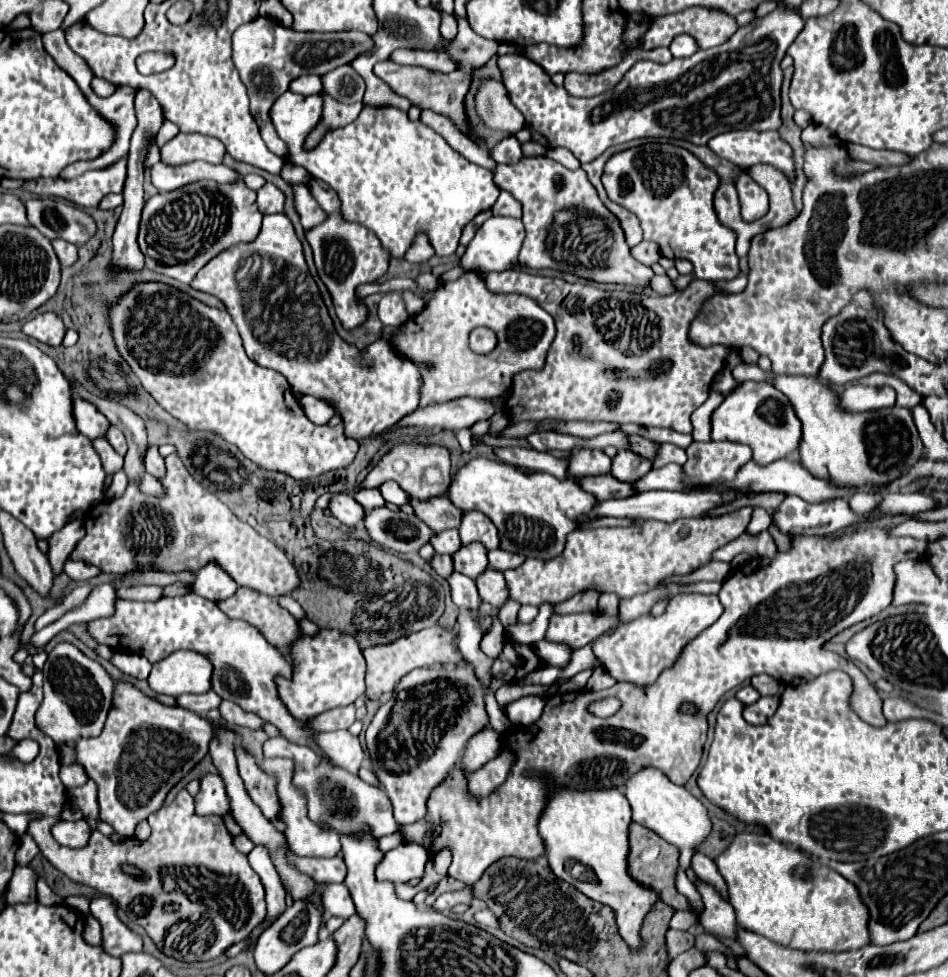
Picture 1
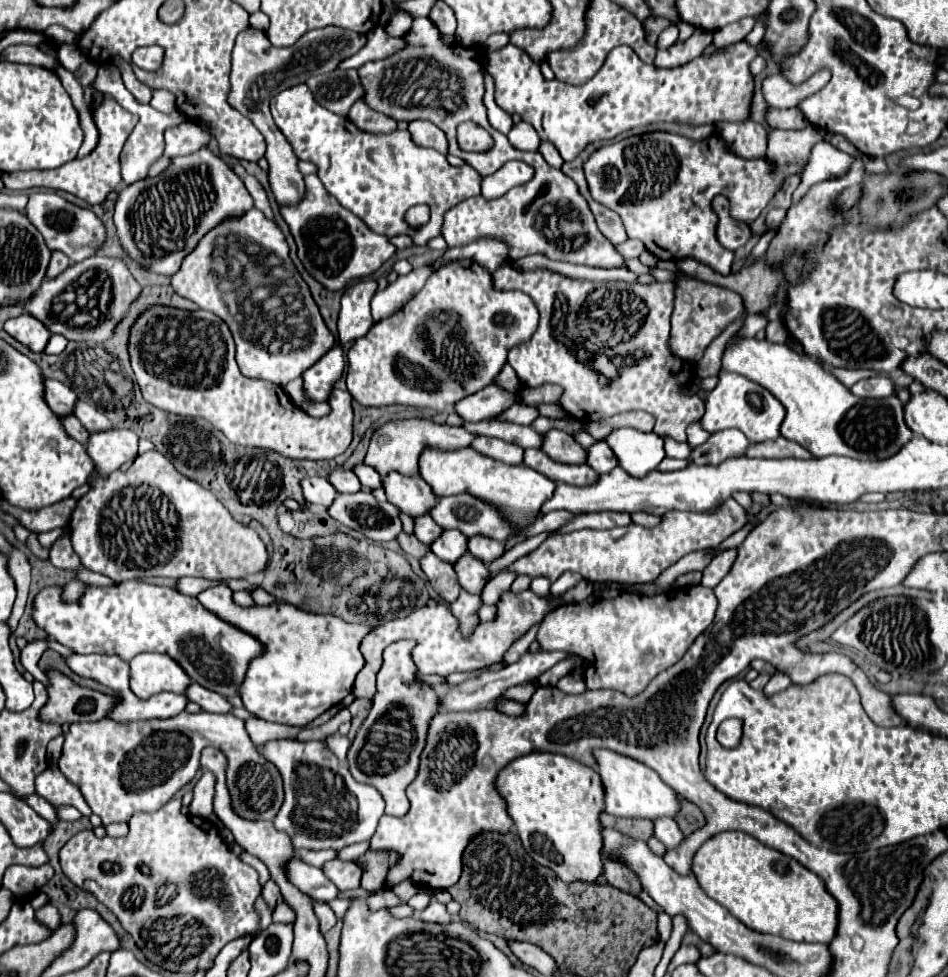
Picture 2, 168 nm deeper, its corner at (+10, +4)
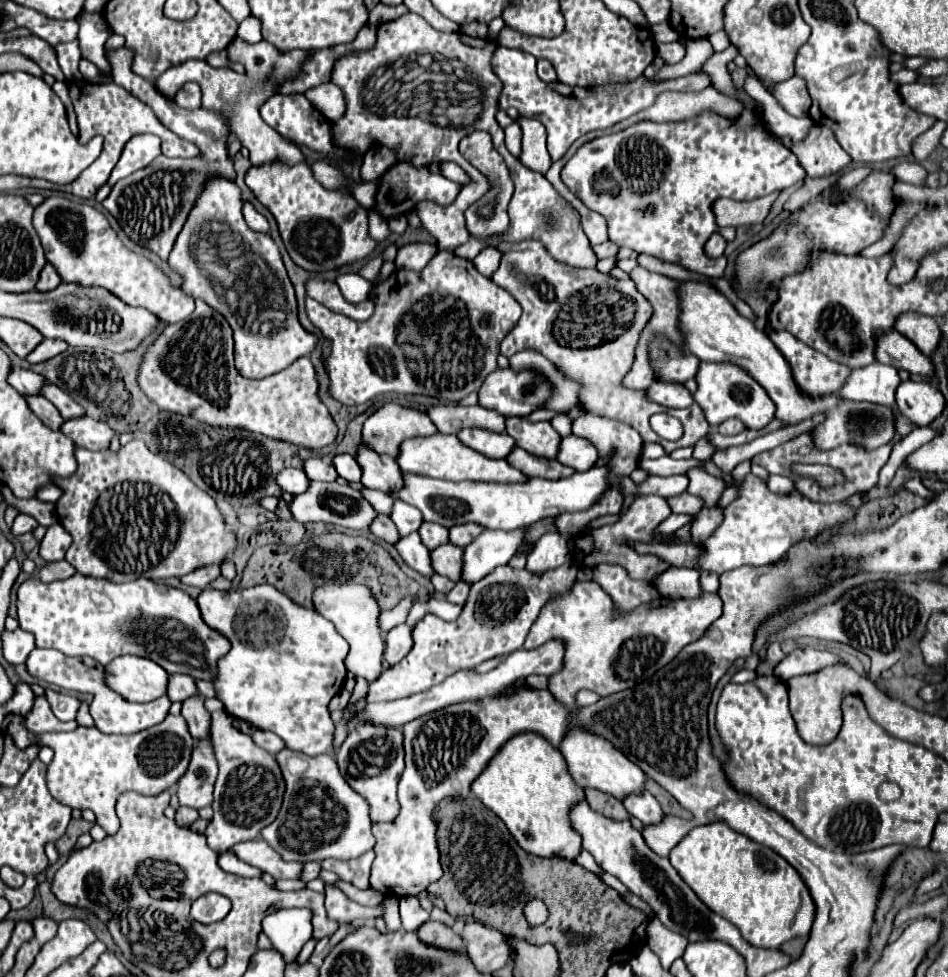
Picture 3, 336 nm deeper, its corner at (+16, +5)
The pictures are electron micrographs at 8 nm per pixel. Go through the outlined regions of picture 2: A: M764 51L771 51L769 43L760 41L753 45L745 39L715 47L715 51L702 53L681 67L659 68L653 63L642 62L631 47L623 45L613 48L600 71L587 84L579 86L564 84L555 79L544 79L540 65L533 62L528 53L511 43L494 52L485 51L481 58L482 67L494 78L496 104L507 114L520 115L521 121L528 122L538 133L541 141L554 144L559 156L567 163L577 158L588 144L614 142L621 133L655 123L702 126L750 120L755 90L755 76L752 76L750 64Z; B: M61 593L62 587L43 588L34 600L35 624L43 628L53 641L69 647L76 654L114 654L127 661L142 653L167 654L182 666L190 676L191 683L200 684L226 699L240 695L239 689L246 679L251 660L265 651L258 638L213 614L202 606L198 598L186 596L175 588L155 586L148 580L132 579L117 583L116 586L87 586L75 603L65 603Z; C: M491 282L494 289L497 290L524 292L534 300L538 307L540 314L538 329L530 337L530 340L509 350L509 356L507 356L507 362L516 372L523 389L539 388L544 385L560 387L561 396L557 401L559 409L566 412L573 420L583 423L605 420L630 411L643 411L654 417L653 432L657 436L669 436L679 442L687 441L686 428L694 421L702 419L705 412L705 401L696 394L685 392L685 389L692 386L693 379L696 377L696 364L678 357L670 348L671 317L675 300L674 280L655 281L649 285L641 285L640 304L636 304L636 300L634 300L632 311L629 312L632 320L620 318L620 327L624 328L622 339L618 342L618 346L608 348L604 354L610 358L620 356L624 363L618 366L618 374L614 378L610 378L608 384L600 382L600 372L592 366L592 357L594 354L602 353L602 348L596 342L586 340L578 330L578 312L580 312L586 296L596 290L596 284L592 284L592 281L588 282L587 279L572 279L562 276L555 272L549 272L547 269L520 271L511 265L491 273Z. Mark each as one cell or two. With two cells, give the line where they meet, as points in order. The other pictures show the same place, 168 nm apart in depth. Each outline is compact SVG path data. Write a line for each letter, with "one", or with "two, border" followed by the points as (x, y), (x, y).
A: one
B: one
C: one

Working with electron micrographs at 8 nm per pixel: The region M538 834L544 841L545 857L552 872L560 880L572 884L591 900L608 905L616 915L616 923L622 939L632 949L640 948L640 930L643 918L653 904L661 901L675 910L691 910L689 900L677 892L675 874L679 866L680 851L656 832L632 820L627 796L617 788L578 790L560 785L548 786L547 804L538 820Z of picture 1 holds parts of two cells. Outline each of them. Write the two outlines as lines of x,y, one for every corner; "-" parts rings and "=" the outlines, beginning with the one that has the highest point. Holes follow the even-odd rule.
551,785
548,786
547,804
540,814
537,827
540,839
544,841
545,857
555,876
572,884
573,888
591,900
610,906
616,915
616,923
622,939
630,948
638,949
642,944
640,930
643,918
657,902
657,895
653,891
649,891
649,888
635,883
628,875
628,827
631,822
633,822
632,810
629,808
627,796
617,788
585,791
=
631,822
628,827
628,875
637,884
657,895
657,901
668,904
675,910
691,910
689,900
677,892
675,886
675,874
679,866
680,851
678,847
669,844
667,840
656,835
656,832
641,826
637,822

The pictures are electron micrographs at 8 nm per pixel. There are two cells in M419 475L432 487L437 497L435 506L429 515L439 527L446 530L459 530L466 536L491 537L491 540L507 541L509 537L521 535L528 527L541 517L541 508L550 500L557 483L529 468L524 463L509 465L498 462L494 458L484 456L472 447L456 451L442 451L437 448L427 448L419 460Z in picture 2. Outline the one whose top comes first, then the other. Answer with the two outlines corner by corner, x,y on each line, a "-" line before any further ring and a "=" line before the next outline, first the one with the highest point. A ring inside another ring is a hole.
472,447
456,451
442,451
427,448
419,460
419,475
432,487
436,497
455,496
468,493
477,497
505,518
513,528
511,537
521,535
541,517
541,508
550,500
557,483
529,468
524,463
509,465
484,456
=
468,493
437,497
435,506
430,509
429,515
444,531
456,529
469,537
478,535
491,537
491,540
507,541
513,534
510,523
506,522
505,518
495,511
495,508

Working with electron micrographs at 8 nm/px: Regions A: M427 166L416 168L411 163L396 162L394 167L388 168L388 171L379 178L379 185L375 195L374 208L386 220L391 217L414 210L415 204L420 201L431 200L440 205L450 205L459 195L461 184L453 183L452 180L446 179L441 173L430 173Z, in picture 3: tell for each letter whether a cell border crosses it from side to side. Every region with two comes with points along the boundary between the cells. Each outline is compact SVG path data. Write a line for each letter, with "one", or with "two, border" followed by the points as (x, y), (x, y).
A: one

